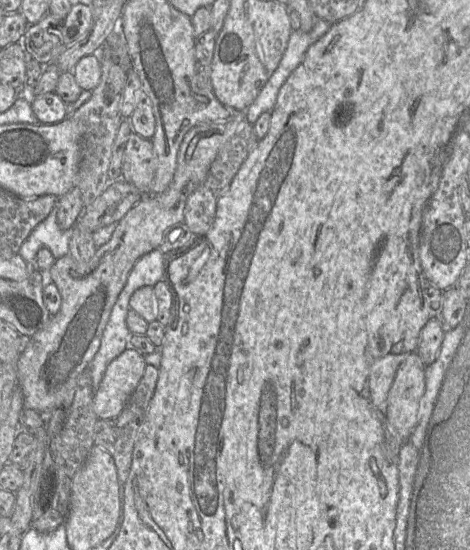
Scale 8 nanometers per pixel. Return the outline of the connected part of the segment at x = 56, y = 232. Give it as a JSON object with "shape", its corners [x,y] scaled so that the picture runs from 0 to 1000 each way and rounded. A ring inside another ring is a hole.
{"shape":[[[121,369],[102,393],[66,420],[40,453],[40,464],[64,482],[72,482],[77,462],[89,449],[102,451],[115,469],[147,460],[151,416],[130,416],[121,405]]]}

